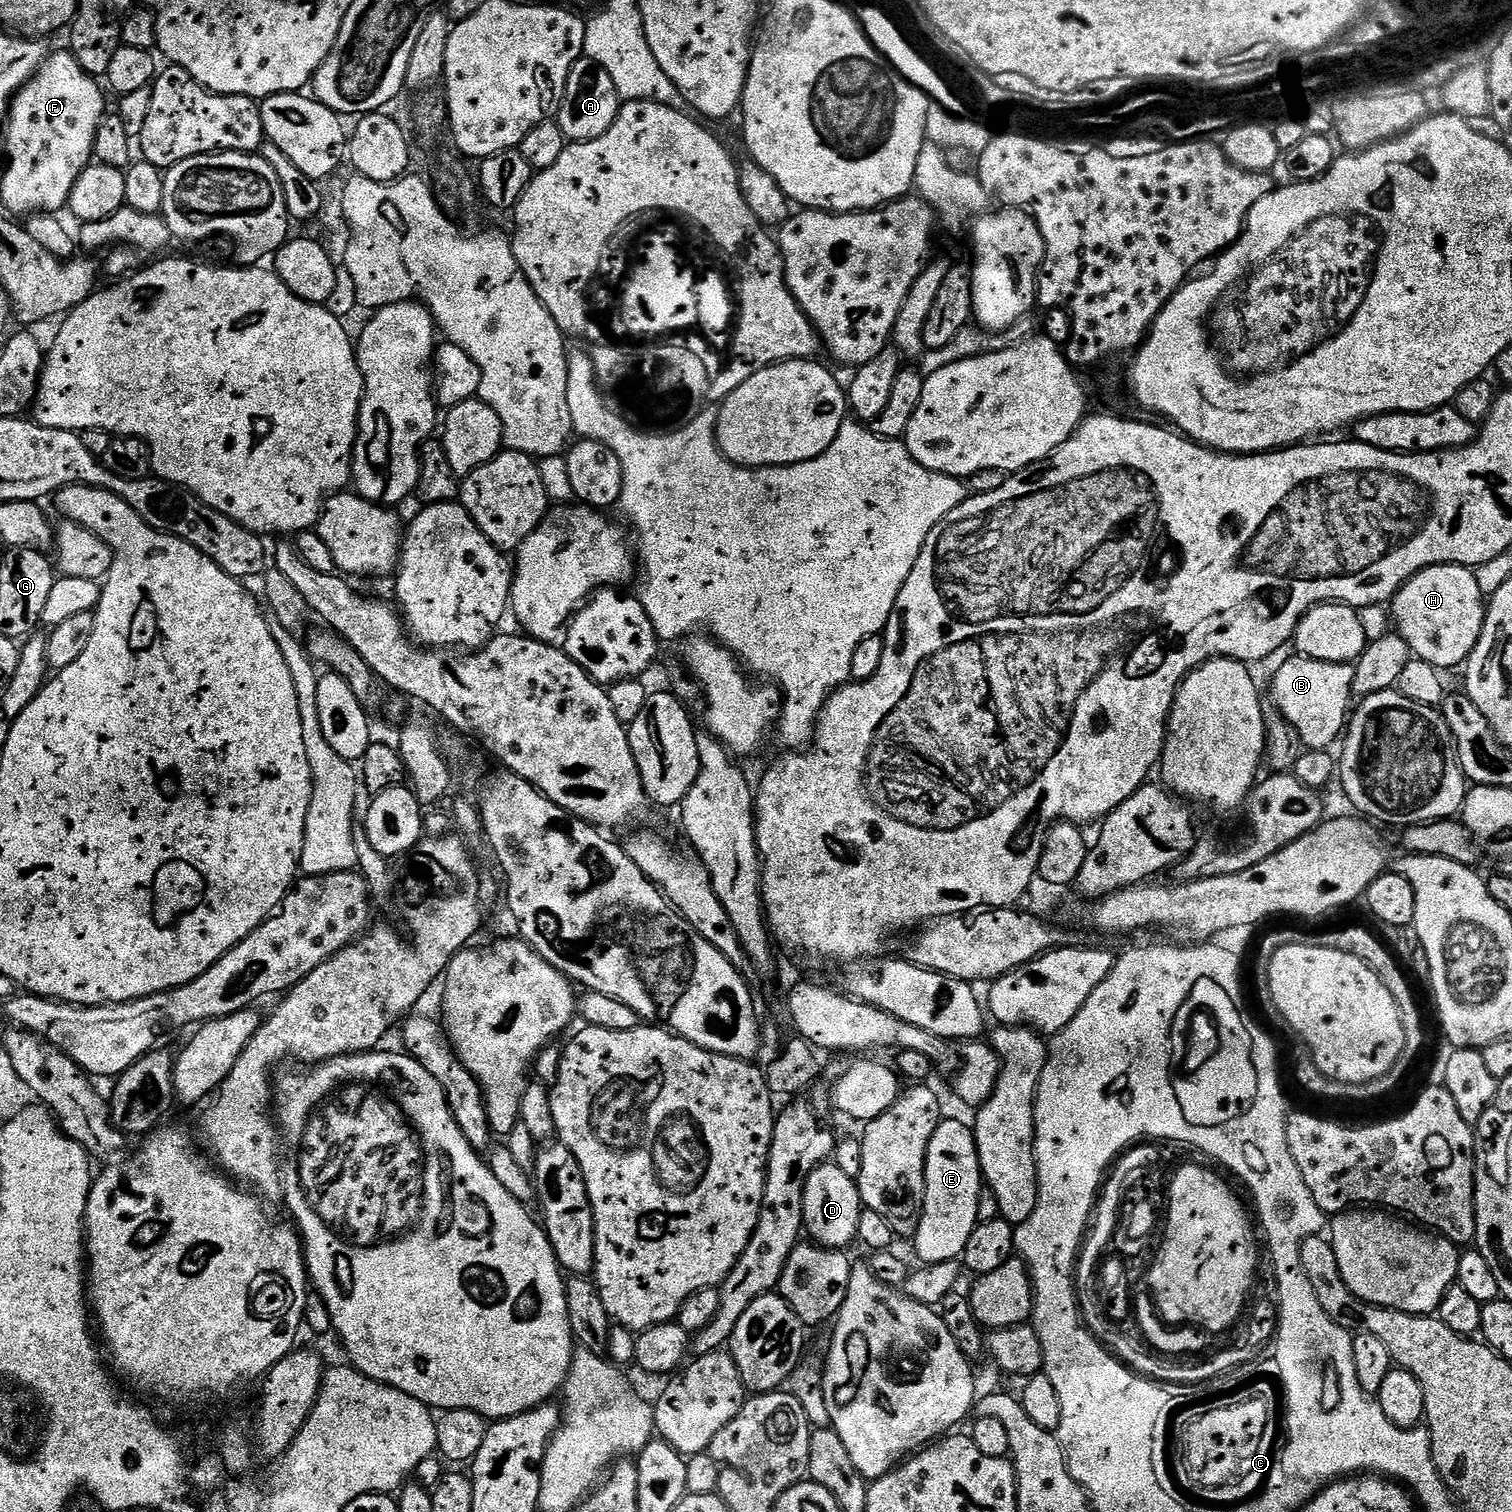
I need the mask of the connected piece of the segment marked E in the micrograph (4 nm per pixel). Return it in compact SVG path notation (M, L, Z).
M941 1119L934 1130L934 1138L930 1138L930 1146L926 1150L926 1190L924 1205L919 1220L915 1221L916 1256L921 1265L937 1264L947 1260L960 1260L966 1250L966 1242L970 1242L970 1234L974 1234L977 1224L982 1219L980 1213L980 1191L985 1191L984 1173L980 1171L976 1133L960 1120Z

